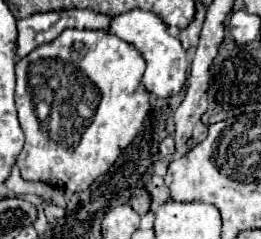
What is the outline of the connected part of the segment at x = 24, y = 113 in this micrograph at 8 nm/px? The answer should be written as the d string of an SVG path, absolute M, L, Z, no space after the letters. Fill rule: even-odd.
M64 29L52 43L36 47L16 63L16 109L26 145L18 167L26 181L42 181L68 193L86 191L102 173L106 173L118 155L134 141L150 111L150 97L140 83L144 59L140 53L106 31Z

